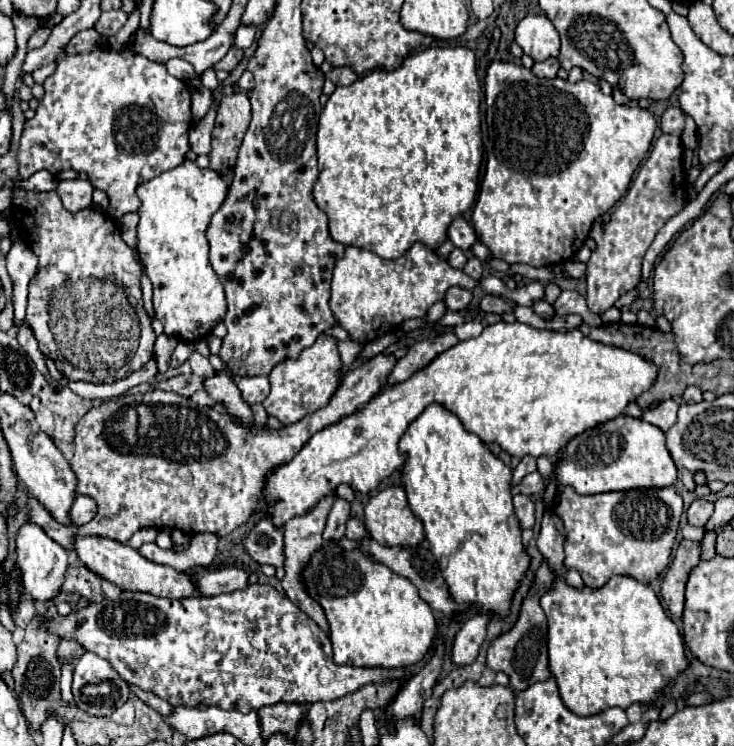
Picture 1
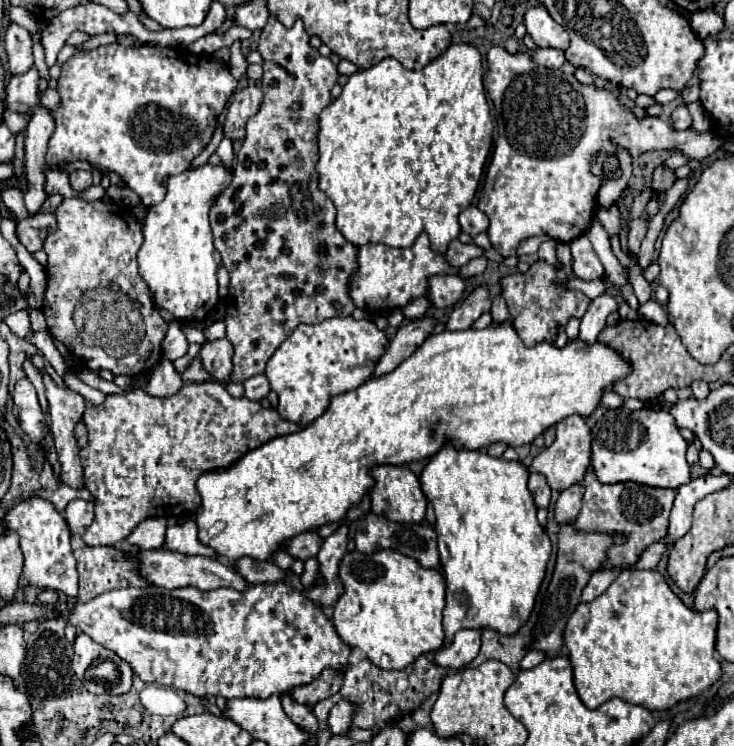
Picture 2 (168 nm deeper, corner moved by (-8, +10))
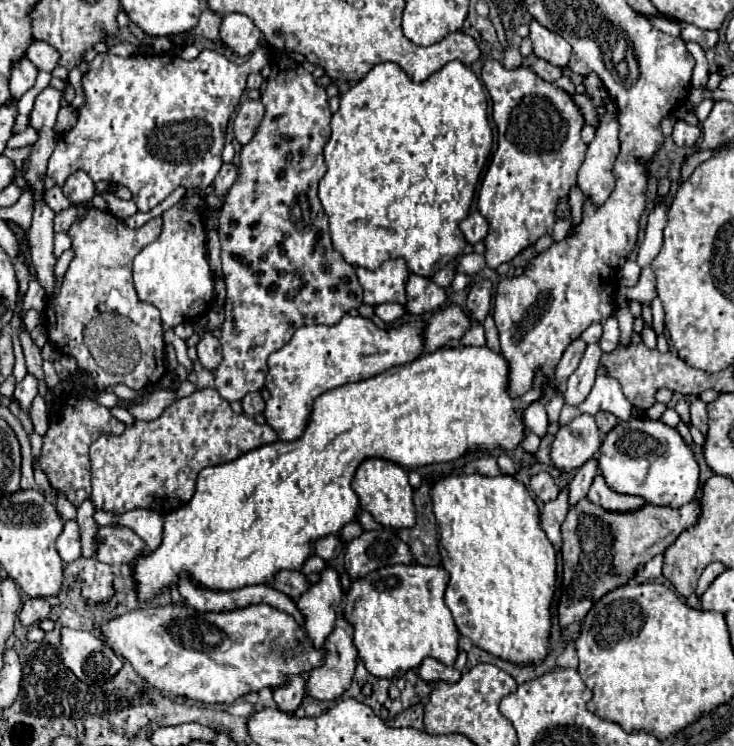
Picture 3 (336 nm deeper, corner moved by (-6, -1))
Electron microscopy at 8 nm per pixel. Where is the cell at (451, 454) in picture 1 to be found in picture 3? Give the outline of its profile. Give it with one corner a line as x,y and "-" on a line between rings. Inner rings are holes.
454,474
448,476
444,480
438,480
432,490
430,490
430,498
432,498
432,506
434,506
434,516
438,528
440,528
439,553
441,556
441,564
450,574
449,581
445,590
445,604
450,608
456,628
462,636
470,638
472,644
476,644
478,648
490,652
492,656
498,656
502,660
514,662
514,664
528,664
528,662
540,662
546,652
548,652
548,634
550,634
550,602
554,596
554,584
556,584
556,550
552,546
552,542
546,538
546,534
540,528
540,510
534,502
534,498
530,496
528,488
518,482
514,476
482,476
482,474

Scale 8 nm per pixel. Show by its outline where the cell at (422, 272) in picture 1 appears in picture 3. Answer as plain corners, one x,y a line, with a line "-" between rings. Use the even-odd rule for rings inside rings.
404,258
388,260
378,270
356,268
356,274
364,288
364,304
406,304
406,280
410,278
410,270

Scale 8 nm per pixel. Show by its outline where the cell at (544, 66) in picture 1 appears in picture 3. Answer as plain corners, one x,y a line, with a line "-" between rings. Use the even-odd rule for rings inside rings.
536,60
530,68
532,68
542,80
546,80
546,82
554,82
554,80
558,80
558,78
562,76
562,70
560,70
558,66
552,66
552,64
546,62
546,60

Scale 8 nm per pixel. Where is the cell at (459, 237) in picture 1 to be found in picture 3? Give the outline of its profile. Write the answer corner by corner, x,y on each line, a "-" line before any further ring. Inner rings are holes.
474,212
474,214
470,214
468,218
462,220
460,230
462,230
464,238
470,244
476,244
476,242
480,242
480,240
486,238
486,234
488,234
488,222
478,212

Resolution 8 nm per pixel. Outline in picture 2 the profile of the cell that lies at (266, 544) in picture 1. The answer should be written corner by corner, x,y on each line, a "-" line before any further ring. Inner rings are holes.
306,531
306,533
292,537
292,541
286,541
286,551
296,559
306,561
310,557
316,557
322,543
324,543
324,539
316,531

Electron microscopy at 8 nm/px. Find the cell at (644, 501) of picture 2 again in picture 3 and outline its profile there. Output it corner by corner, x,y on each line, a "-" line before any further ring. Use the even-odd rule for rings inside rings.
596,474
594,482
592,482
592,488
588,492
588,500
592,504
598,504
610,512
632,512
632,510
638,510
642,506
646,506
646,500
640,498
640,496
624,496
624,494
616,494
612,492
602,474

